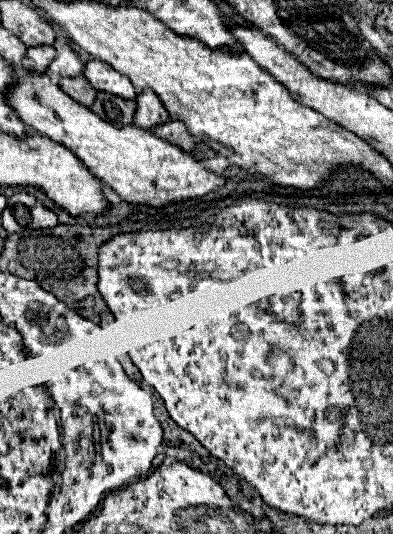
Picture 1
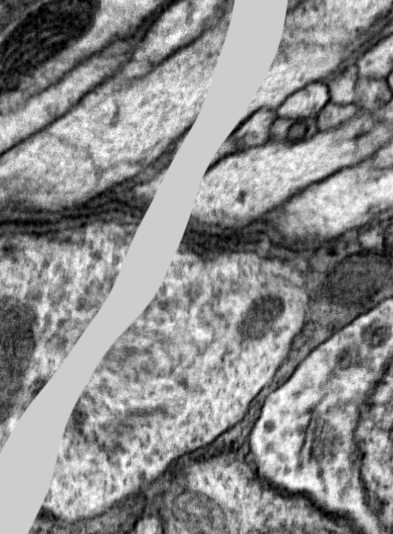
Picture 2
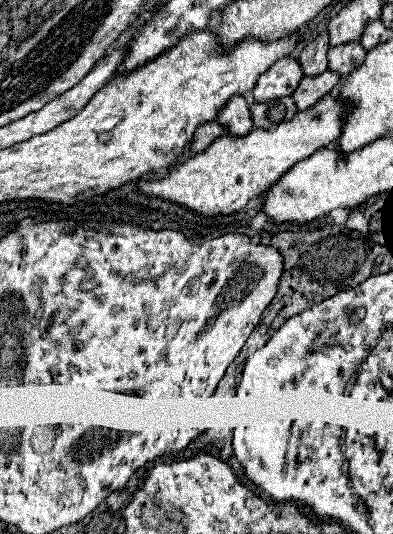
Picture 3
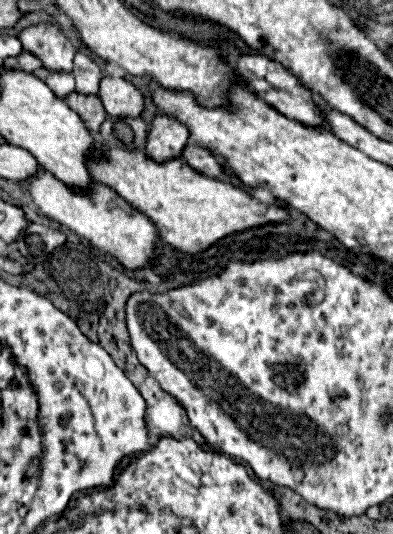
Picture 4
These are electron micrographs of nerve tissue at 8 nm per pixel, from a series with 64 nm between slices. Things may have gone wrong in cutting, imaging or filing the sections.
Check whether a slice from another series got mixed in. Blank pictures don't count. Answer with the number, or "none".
none

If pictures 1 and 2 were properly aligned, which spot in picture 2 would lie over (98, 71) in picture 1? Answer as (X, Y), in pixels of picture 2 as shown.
(317, 92)

